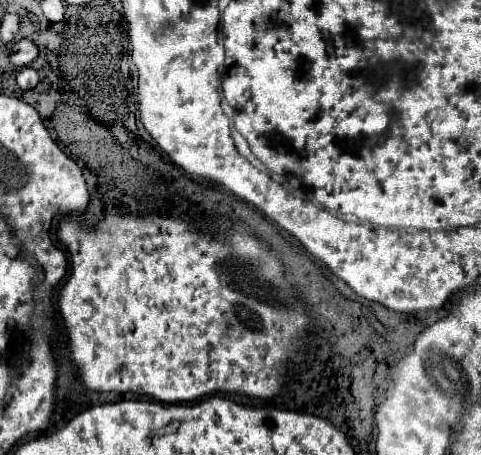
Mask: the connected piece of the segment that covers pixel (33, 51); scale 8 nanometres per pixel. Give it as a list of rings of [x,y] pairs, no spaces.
[[[20,40],[20,42],[16,42],[16,44],[12,46],[12,50],[8,52],[10,62],[12,62],[14,66],[18,66],[18,68],[24,68],[24,66],[28,66],[30,62],[34,62],[36,56],[38,56],[38,48],[36,48],[36,44],[30,42],[30,40]]]

